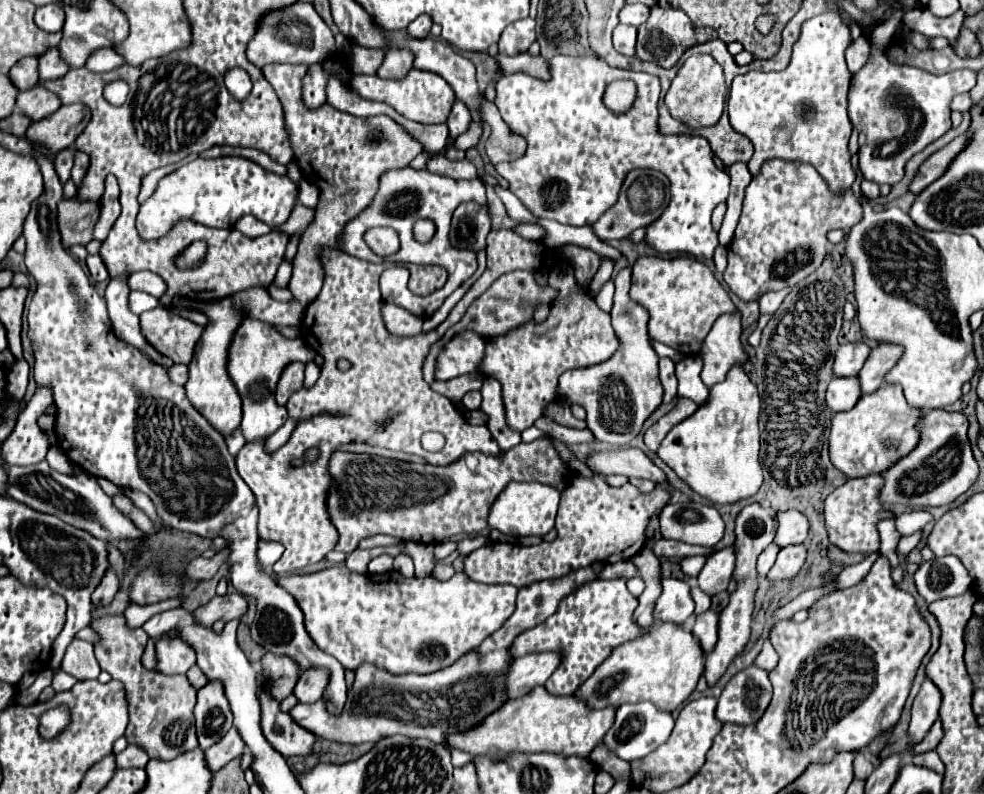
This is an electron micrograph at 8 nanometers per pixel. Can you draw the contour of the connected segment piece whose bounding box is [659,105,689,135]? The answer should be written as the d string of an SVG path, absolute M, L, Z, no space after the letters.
M659 105L659 131L663 131L665 135L671 135L671 133L689 133L689 127L679 123L679 121L675 121L669 115L665 105Z

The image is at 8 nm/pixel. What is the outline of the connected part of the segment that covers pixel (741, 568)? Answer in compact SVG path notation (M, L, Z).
M759 503L747 505L735 521L735 571L733 571L733 579L735 579L735 591L731 593L729 605L719 613L719 641L715 645L715 649L707 655L707 663L705 663L705 677L707 683L713 685L717 683L717 679L725 673L727 665L743 651L743 647L749 641L749 631L751 631L751 621L753 621L753 611L755 611L755 593L757 593L757 571L755 571L755 561L759 557L759 553L773 541L775 537L775 515L769 513L767 509L763 509Z

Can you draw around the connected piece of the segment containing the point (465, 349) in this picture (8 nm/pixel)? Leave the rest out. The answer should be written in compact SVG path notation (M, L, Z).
M463 331L455 335L437 359L435 377L441 381L449 381L453 377L475 373L479 363L483 361L485 339L473 331Z

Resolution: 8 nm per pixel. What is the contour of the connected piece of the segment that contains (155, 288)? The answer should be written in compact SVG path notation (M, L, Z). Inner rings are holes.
M137 271L137 273L129 275L127 285L129 285L129 289L151 293L153 297L159 297L165 291L165 281L151 271Z

